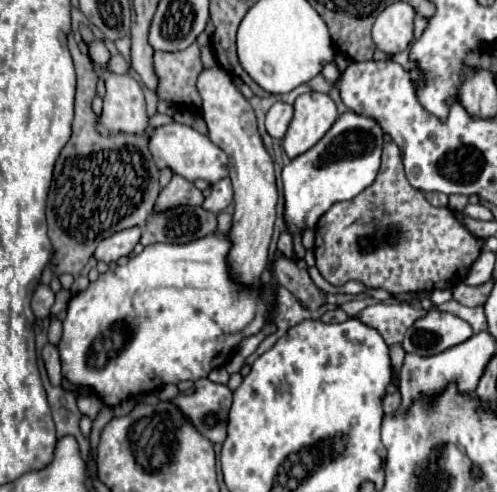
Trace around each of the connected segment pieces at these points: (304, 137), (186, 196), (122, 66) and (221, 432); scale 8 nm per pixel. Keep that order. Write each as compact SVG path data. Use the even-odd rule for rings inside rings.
M306 92L294 102L294 118L284 136L288 158L296 158L312 148L336 122L338 110L334 100L324 92Z
M172 176L170 184L160 192L154 204L154 212L170 210L176 206L200 206L204 200L202 192L182 176Z
M116 54L108 62L108 70L112 70L114 74L126 74L128 72L128 64L126 64L126 60L120 54Z
M200 378L194 386L194 394L180 394L170 402L178 406L190 424L210 442L224 442L232 390L208 378Z

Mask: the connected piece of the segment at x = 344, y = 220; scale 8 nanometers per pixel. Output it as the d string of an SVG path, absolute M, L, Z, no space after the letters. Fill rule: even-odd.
M386 138L382 164L376 180L356 198L334 204L316 224L316 266L332 286L344 286L348 280L358 280L368 288L382 288L392 294L402 292L432 292L434 288L452 288L460 284L472 262L480 254L480 240L474 238L456 218L450 208L434 208L424 192L410 186L404 176L398 146Z

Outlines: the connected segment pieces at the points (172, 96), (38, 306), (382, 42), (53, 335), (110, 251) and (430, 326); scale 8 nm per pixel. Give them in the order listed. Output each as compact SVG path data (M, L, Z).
M192 44L180 52L154 52L154 72L158 76L156 96L170 104L200 102L196 78L202 72L200 46Z
M40 284L32 296L32 312L36 318L48 318L50 308L54 304L54 292L50 290L50 286Z
M394 2L384 8L372 28L376 48L386 54L402 52L414 38L414 18L416 10L408 2Z
M52 314L50 316L50 328L48 328L48 340L52 344L58 344L60 336L62 336L62 322L56 318L56 314Z
M138 226L122 230L122 232L116 232L110 238L104 238L98 244L98 248L94 252L94 258L98 262L106 262L106 264L118 262L118 258L128 256L132 252L132 248L136 246L138 240L140 240L140 228Z
M430 310L424 318L416 320L404 336L404 350L418 356L434 356L450 346L456 346L472 336L466 320L440 310Z

